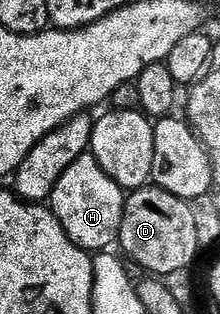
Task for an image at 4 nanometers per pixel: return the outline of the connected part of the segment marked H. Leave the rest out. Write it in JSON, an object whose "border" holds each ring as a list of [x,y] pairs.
{"border":[[[90,153],[77,157],[77,159],[65,169],[49,198],[49,206],[67,231],[67,236],[88,253],[102,252],[104,249],[110,248],[107,247],[110,243],[112,246],[112,244],[118,240],[124,202],[124,188],[119,187],[117,181],[113,181],[113,177],[109,177],[109,173],[105,173],[101,169],[101,165],[97,162],[95,156]]]}

